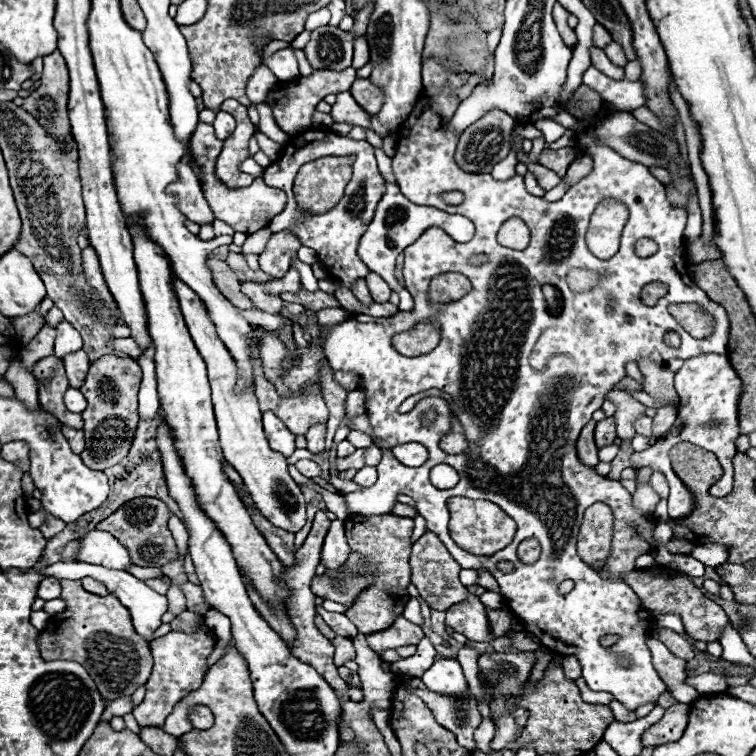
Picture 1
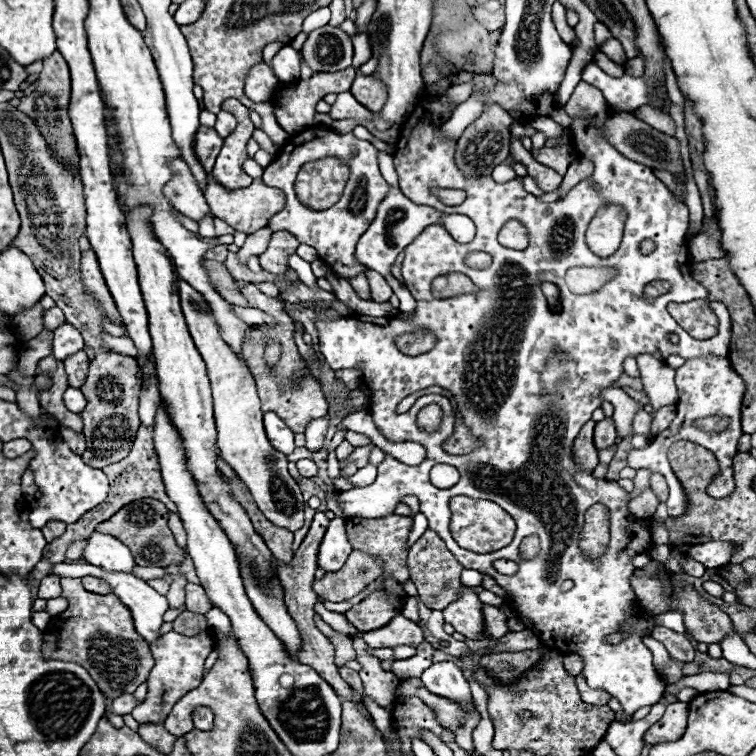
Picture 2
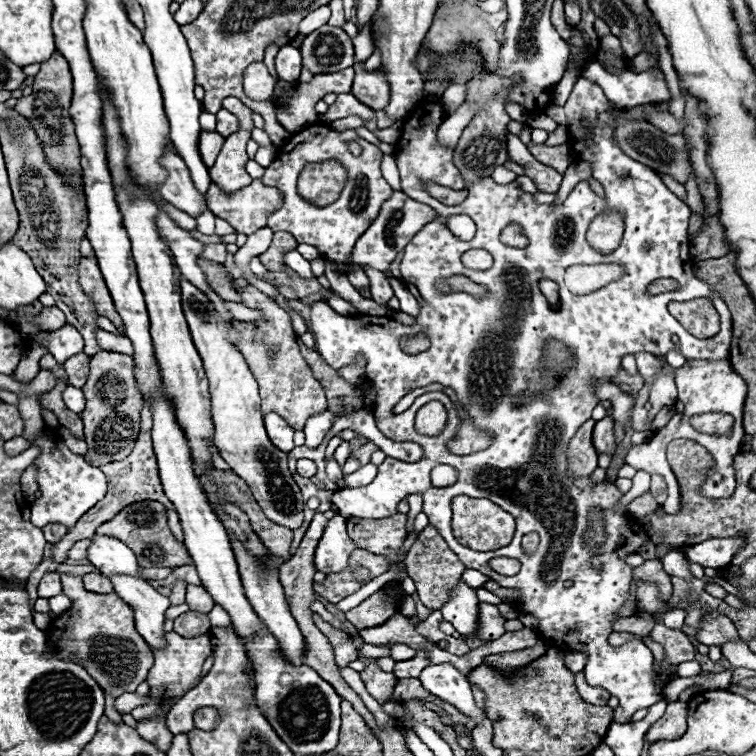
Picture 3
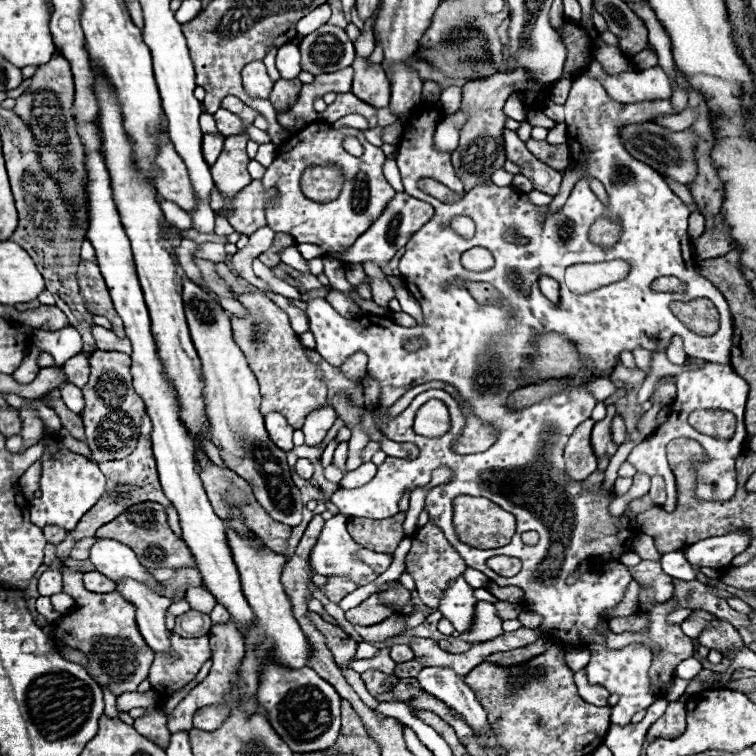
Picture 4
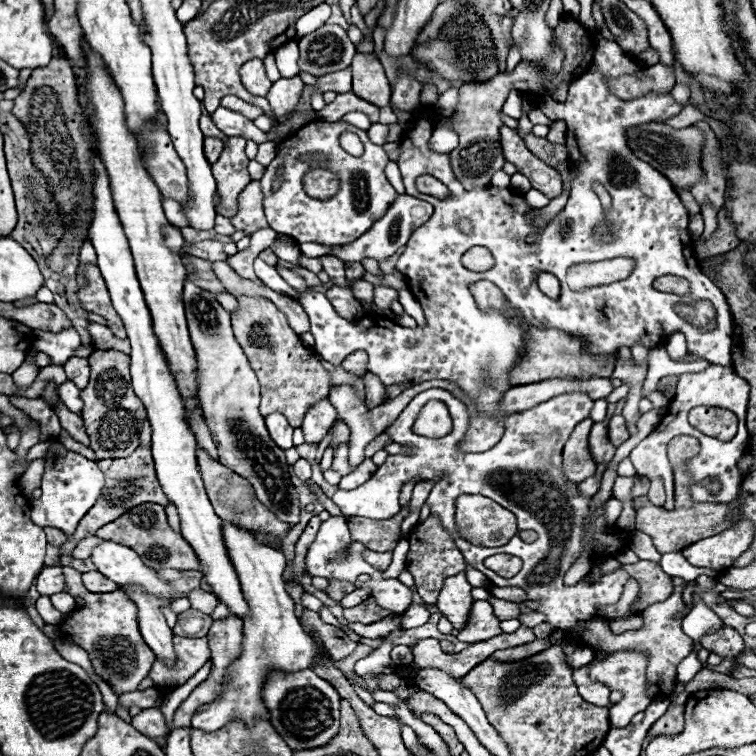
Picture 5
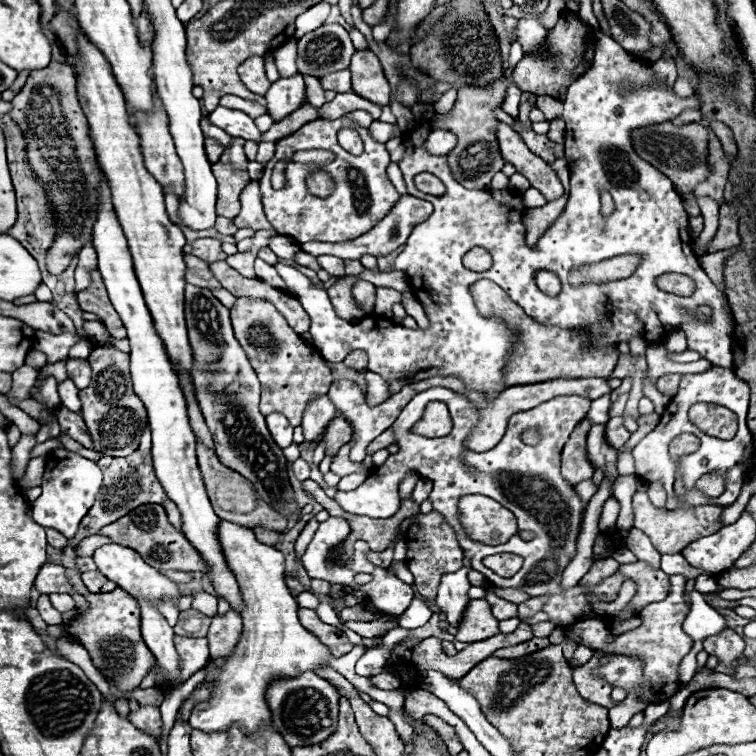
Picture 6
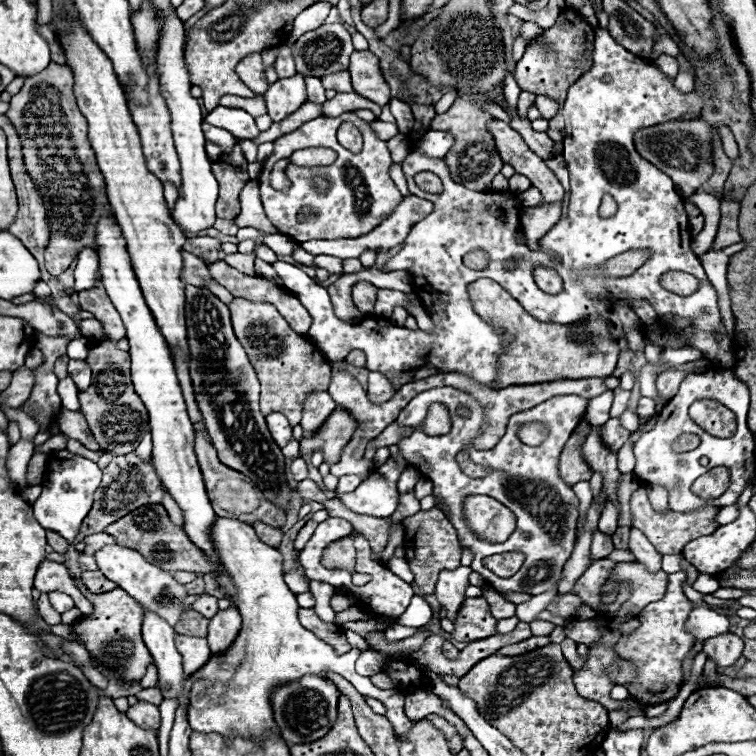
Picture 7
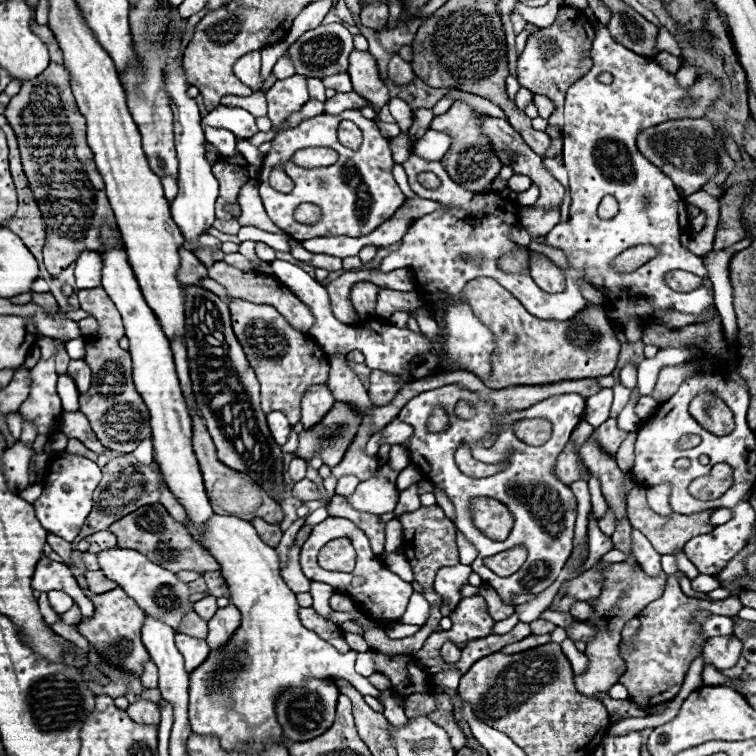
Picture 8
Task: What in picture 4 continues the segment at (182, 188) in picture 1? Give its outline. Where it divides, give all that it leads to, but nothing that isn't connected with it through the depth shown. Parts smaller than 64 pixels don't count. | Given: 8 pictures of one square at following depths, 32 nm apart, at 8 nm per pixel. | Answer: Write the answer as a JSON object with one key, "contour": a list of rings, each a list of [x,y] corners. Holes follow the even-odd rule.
{"contour":[[[160,136],[160,154],[156,158],[156,166],[162,170],[162,176],[156,180],[158,194],[164,200],[178,204],[186,212],[196,210],[198,198],[190,186],[186,164],[176,154],[168,136]]]}

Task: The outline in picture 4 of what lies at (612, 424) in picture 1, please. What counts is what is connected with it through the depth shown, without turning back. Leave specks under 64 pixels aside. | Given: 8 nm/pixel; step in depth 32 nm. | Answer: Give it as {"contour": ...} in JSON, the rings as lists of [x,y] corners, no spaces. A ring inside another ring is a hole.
{"contour":[[[608,406],[608,416],[600,422],[594,424],[594,430],[592,430],[592,448],[594,448],[594,454],[598,458],[602,456],[614,456],[616,452],[616,444],[612,442],[612,418],[614,418],[614,406]]]}

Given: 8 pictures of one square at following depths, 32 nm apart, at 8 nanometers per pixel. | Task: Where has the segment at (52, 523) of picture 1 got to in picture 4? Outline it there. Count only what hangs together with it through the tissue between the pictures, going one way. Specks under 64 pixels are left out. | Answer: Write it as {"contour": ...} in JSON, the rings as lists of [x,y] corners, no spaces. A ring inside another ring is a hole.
{"contour":[[[46,526],[46,528],[44,528],[44,536],[46,536],[48,542],[60,544],[62,538],[66,536],[66,530],[64,530],[64,528],[54,528],[54,526]]]}

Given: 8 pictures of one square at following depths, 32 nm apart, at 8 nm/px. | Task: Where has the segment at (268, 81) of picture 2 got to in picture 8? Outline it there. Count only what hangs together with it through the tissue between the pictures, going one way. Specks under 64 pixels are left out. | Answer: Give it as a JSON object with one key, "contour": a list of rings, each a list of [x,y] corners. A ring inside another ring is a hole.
{"contour":[[[248,52],[248,54],[244,54],[238,60],[238,64],[234,66],[234,74],[246,86],[258,86],[258,92],[264,90],[264,82],[260,80],[260,52]]]}

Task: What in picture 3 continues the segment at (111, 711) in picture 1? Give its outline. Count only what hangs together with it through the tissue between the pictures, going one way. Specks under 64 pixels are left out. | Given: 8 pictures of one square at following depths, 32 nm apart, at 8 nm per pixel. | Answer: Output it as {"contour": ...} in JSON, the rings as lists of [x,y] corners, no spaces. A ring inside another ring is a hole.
{"contour":[[[126,692],[124,696],[118,696],[118,698],[114,700],[114,708],[116,708],[120,714],[130,714],[136,706],[142,706],[142,704],[146,704],[146,702],[148,702],[148,696],[146,696],[146,698],[140,698],[140,696],[136,696],[136,694]]]}

